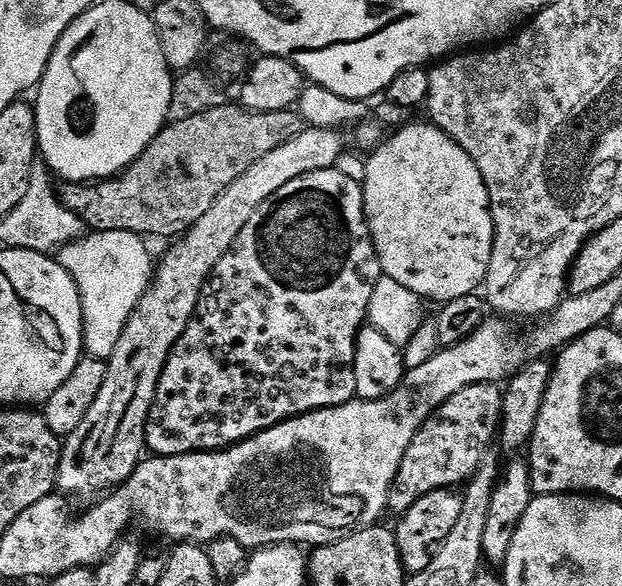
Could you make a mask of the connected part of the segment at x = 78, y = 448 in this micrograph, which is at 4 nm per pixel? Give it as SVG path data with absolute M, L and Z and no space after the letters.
M309 126L291 141L284 143L276 150L271 150L266 157L255 162L255 165L251 166L242 178L237 179L216 200L215 206L197 224L193 224L181 239L176 241L177 246L166 254L162 264L160 261L148 291L140 300L139 306L132 312L128 325L120 336L115 354L107 362L107 378L104 379L98 397L91 404L83 422L79 424L79 429L66 437L62 445L60 470L57 472L56 482L60 493L91 504L129 480L147 450L145 446L146 423L149 421L151 406L154 404L159 378L165 369L166 360L193 320L198 302L201 300L201 292L208 284L209 277L213 275L215 266L233 248L244 226L247 226L263 202L271 199L283 186L287 186L288 182L293 182L295 178L302 177L303 174L336 167L338 160L347 150L345 140L341 135L343 134L338 129Z

